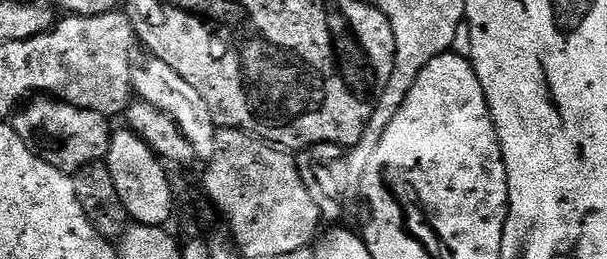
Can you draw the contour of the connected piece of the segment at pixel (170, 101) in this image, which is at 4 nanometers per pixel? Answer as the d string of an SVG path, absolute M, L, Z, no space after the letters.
M147 57L143 63L139 64L138 62L132 66L132 86L134 92L144 102L151 103L155 108L159 108L173 117L200 160L203 158L204 161L209 161L215 156L215 134L218 131L218 126L208 103L192 83L185 81L165 61Z

